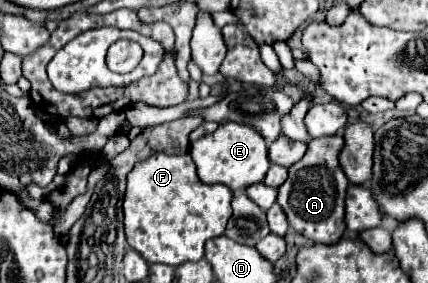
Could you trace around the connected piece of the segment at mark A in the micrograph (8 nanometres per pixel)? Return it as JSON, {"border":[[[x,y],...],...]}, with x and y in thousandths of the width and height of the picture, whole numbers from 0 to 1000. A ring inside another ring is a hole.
{"border":[[[752,481],[720,502],[720,530],[687,587],[673,594],[673,636],[650,664],[650,721],[673,763],[678,799],[706,834],[752,855],[785,862],[804,820],[804,700],[813,664],[813,629],[794,594],[790,551],[804,516],[799,481]]]}

